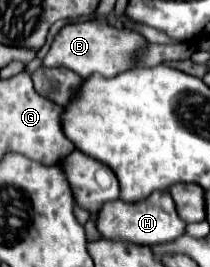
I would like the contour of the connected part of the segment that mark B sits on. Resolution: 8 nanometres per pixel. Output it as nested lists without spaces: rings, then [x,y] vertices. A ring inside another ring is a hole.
[[[95,21],[73,23],[73,25],[65,25],[57,33],[49,53],[43,59],[43,67],[67,67],[75,71],[81,79],[87,79],[93,73],[99,73],[103,77],[115,77],[117,73],[123,73],[137,65],[145,43],[147,39],[143,35],[127,27],[119,29],[107,23],[95,23]]]

